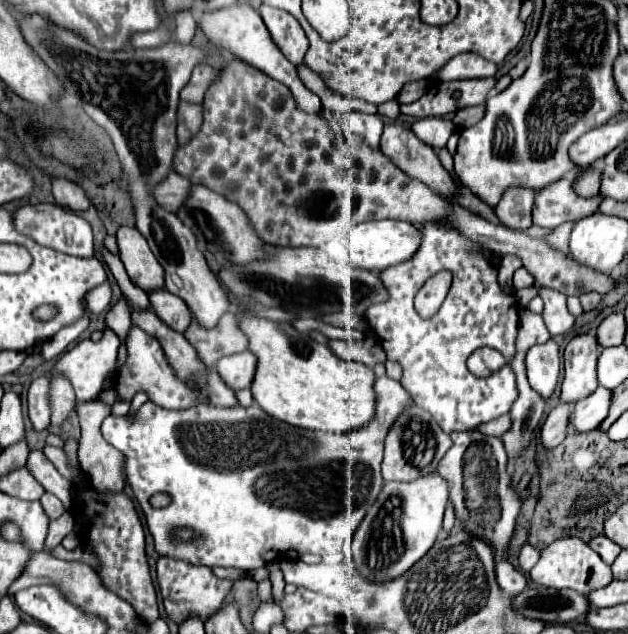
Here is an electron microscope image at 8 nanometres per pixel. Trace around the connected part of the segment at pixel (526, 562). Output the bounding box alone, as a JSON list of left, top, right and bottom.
[518,544,540,572]

